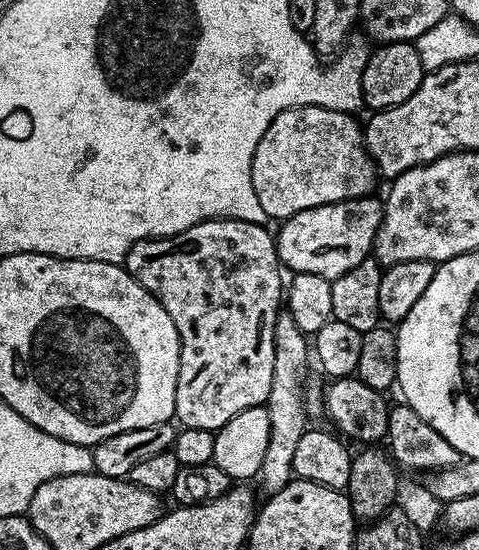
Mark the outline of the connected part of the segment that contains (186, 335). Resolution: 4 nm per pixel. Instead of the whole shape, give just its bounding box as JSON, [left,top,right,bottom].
[125,218,283,432]

